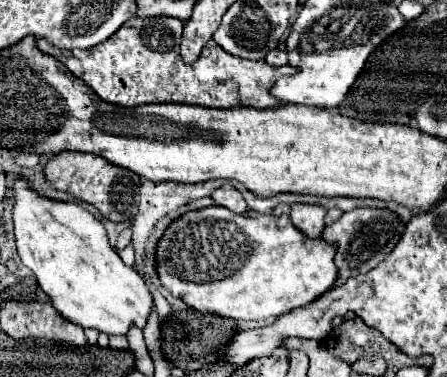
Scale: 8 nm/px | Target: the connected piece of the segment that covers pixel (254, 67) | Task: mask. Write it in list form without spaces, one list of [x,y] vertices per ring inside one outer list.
[[[130,18],[114,36],[88,50],[60,50],[46,40],[38,40],[38,48],[58,58],[76,78],[84,80],[104,102],[134,108],[142,104],[194,104],[206,108],[276,108],[282,102],[270,94],[280,76],[294,76],[298,68],[274,68],[264,60],[242,60],[224,52],[212,42],[212,56],[198,58],[192,66],[184,64],[178,52],[182,22],[174,18]]]

